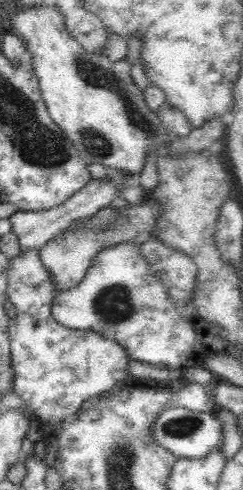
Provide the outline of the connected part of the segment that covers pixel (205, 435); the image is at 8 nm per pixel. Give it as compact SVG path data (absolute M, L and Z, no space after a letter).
M167 408L160 414L154 424L154 435L160 444L172 451L176 457L188 458L201 457L221 446L222 421L214 415L215 412L206 412L204 409L197 411L189 408Z

